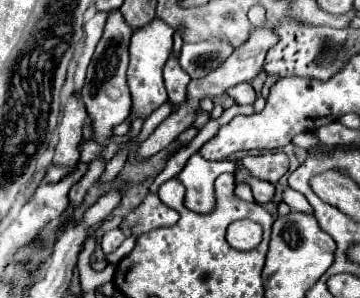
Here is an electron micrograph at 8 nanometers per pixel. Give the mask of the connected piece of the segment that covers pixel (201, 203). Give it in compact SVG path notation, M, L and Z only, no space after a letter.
M199 153L191 155L183 171L177 175L177 179L187 189L185 205L197 213L211 211L215 205L213 181L221 173L233 173L233 171L235 171L233 161L207 161Z

